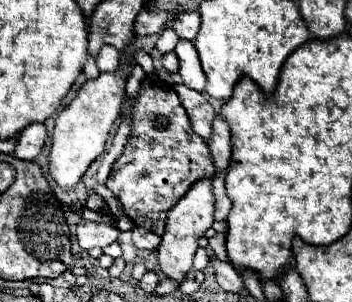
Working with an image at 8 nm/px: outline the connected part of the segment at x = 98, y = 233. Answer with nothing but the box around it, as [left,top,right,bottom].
[76,222,116,250]

